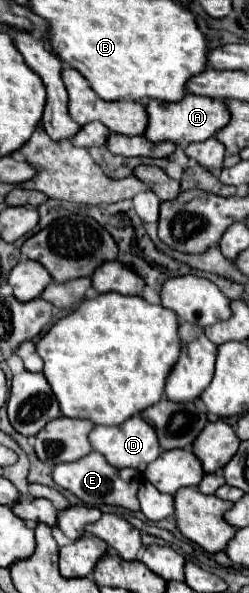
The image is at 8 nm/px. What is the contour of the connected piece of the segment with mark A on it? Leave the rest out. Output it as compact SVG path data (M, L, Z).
M187 95L183 101L179 101L179 105L163 105L163 101L149 101L147 109L149 109L149 125L145 137L153 143L205 141L215 137L215 133L221 131L231 119L231 111L223 99L211 99L201 95Z

